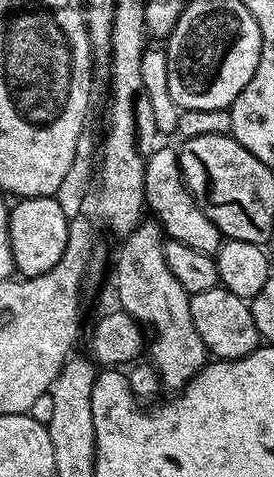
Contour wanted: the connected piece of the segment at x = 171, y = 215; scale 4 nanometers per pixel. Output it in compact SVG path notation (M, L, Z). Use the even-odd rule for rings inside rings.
M160 145L147 157L145 168L145 200L146 209L153 213L154 221L158 222L160 230L170 241L189 244L189 248L197 252L205 252L214 256L223 245L223 233L205 216L205 212L195 203L195 198L187 190L183 182L183 173L179 167L179 152L173 145Z

